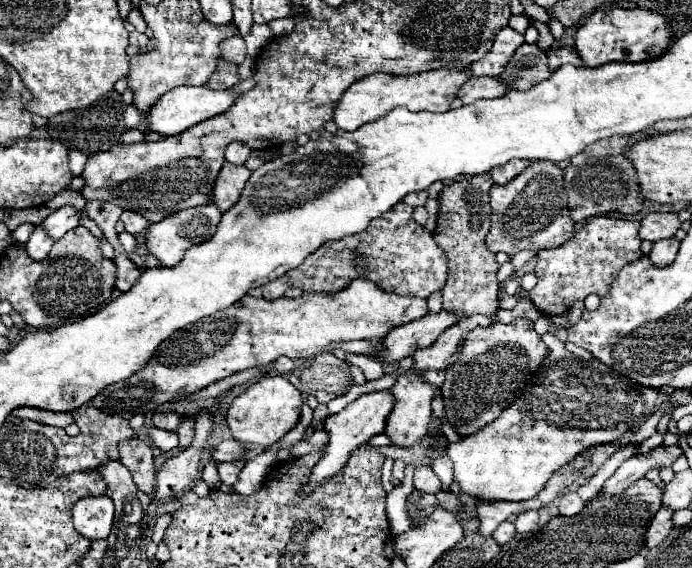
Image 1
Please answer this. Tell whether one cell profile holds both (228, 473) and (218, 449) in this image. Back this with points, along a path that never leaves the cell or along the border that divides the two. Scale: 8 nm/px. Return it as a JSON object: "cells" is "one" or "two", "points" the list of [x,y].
{"cells":"two","points":[[218,463],[232,462],[233,460],[238,460],[241,458],[246,459]]}

